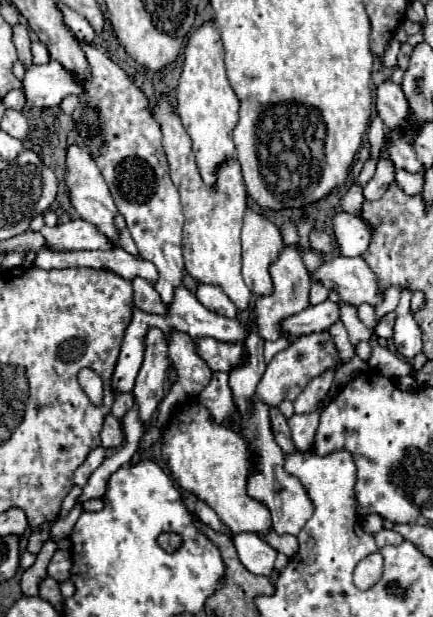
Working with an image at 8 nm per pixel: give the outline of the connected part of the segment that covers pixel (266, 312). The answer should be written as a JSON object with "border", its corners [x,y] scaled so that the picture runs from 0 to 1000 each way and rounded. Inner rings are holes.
{"border":[[[654,400],[644,407],[644,417],[640,423],[630,423],[621,429],[621,446],[626,446],[626,455],[630,455],[630,475],[626,478],[607,478],[589,488],[589,507],[594,507],[594,530],[598,530],[598,546],[607,553],[635,553],[644,546],[663,546],[644,524],[667,514],[667,511],[681,511],[700,501],[714,498],[714,439],[691,413],[691,407],[681,400]]]}

